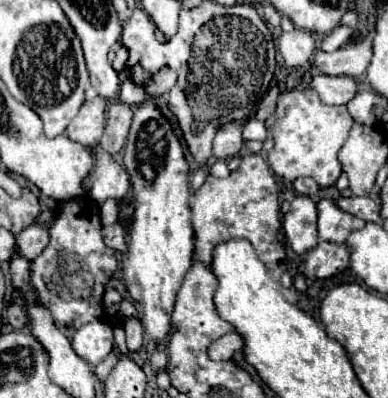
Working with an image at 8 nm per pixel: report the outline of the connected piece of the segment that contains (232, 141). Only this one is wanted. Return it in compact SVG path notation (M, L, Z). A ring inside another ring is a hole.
M225 123L213 139L213 155L217 159L231 159L239 155L241 147L243 147L243 137L241 137L241 127L237 123Z

